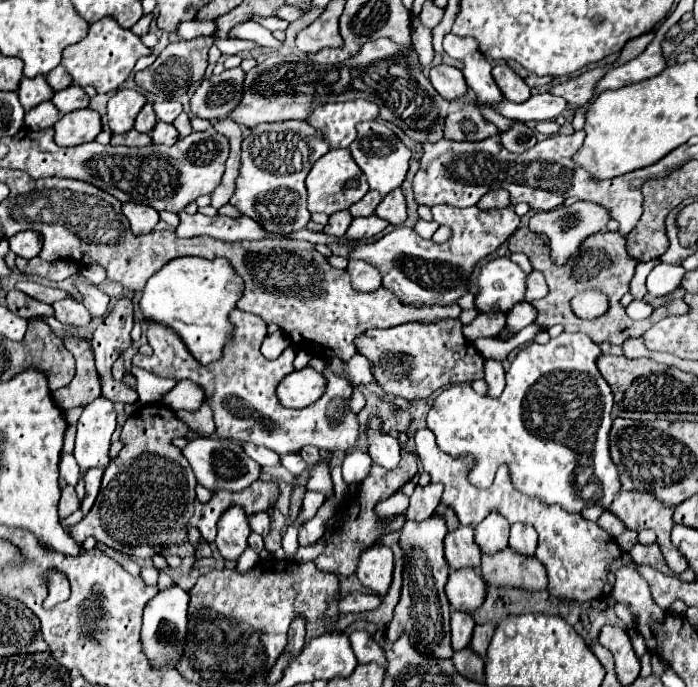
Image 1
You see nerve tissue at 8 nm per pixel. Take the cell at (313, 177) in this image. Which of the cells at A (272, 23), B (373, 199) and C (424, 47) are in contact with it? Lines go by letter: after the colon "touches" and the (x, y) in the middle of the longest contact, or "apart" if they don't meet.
A: apart
B: touches (358, 200)
C: apart

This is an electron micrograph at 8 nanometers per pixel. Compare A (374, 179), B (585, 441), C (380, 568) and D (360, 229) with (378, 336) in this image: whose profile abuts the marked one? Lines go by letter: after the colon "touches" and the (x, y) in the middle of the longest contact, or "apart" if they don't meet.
A: apart
B: touches (458, 383)
C: apart
D: apart

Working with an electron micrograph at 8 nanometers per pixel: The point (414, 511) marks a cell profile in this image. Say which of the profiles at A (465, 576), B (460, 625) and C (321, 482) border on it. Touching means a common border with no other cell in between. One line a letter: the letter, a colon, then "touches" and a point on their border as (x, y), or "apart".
A: apart
B: apart
C: apart

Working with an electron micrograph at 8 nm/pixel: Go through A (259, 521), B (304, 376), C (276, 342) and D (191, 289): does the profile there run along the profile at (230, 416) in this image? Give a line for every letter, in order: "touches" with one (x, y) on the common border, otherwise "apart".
A: apart
B: touches (304, 406)
C: touches (265, 356)
D: touches (185, 345)

